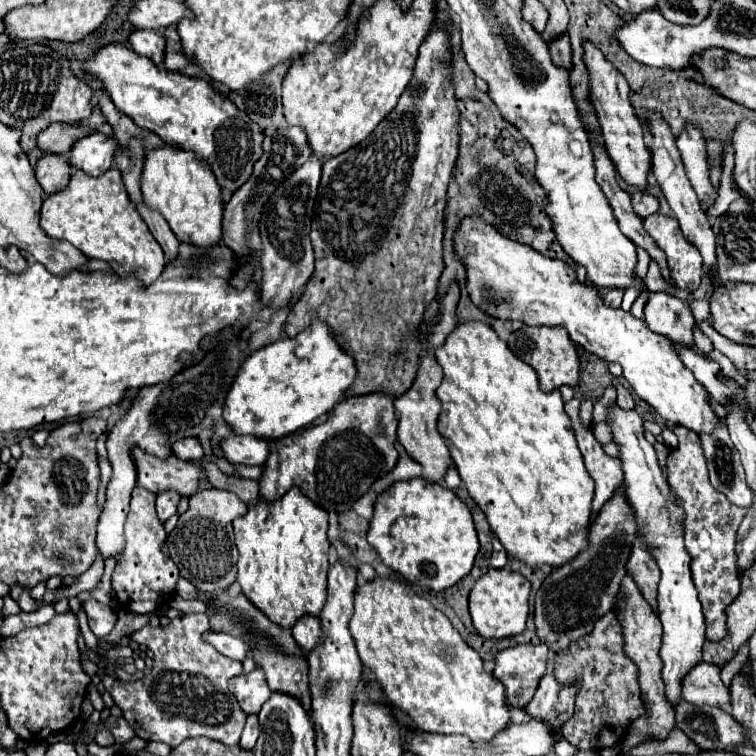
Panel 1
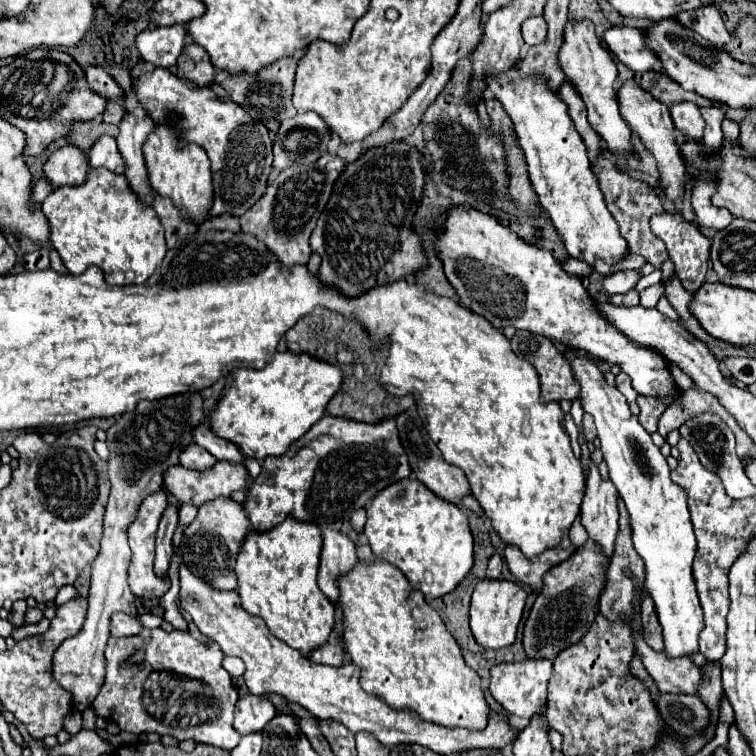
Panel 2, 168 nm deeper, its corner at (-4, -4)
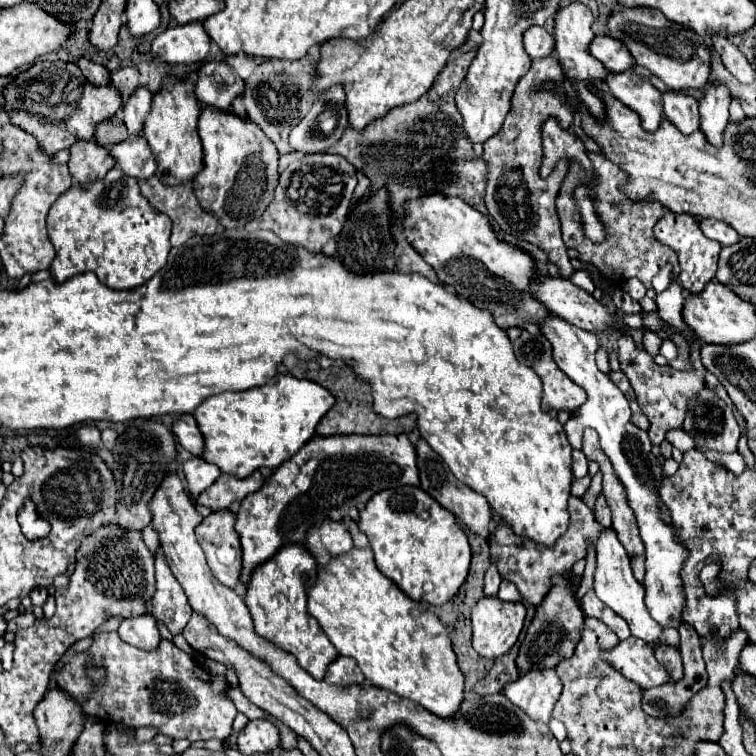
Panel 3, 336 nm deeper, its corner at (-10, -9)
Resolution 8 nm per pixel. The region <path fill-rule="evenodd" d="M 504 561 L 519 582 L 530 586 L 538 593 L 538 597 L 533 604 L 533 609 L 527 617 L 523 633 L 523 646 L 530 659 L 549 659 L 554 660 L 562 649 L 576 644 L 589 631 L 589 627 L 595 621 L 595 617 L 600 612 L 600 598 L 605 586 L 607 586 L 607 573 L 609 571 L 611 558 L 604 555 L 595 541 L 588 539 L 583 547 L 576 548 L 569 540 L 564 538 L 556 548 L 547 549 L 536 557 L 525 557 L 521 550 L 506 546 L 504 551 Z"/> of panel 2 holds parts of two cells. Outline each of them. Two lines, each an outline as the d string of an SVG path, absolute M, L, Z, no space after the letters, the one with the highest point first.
M568 536L564 538L561 544L556 548L547 549L536 557L525 557L521 550L506 546L504 551L504 561L519 582L530 586L537 592L543 587L543 579L546 572L555 565L568 559L575 551L575 545L569 540Z
M588 539L583 547L575 548L568 559L545 573L543 587L524 626L522 641L527 658L554 660L562 649L585 636L600 612L600 598L607 586L610 561L595 541Z

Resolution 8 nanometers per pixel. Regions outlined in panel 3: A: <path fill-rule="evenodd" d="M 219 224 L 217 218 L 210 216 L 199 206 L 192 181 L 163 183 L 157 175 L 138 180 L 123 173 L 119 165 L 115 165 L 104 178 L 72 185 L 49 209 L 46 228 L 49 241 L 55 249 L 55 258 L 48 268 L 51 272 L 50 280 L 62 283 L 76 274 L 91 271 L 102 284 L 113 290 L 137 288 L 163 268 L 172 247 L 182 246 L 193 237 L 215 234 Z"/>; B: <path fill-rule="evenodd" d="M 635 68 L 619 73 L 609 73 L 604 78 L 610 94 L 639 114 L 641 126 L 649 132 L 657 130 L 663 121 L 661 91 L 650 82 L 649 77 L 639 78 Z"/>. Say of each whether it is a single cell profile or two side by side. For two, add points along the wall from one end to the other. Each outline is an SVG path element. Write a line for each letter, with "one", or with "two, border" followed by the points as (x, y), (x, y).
A: two, border (138, 180), (140, 193), (152, 206), (164, 213), (171, 221), (169, 242), (172, 246)
B: one

